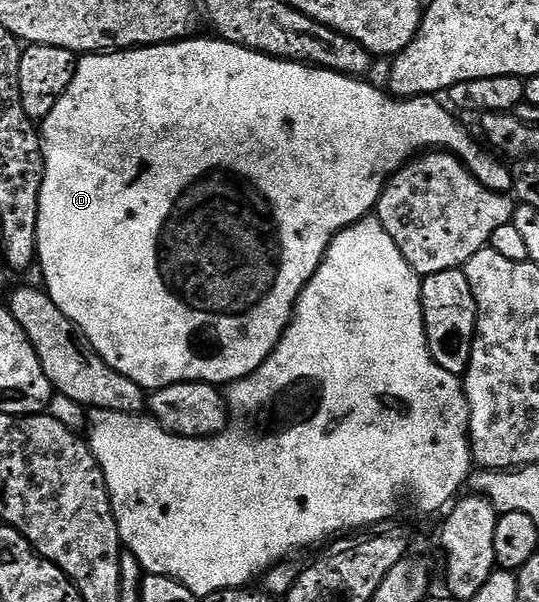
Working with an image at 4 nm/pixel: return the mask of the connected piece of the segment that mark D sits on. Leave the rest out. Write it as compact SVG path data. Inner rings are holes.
M212 37L213 39L197 38L178 39L175 43L155 43L151 47L118 49L108 53L89 53L78 58L77 72L73 74L71 85L67 85L67 89L59 97L55 109L51 109L51 113L43 120L43 126L39 131L45 153L45 176L41 182L41 200L39 201L36 262L41 268L44 290L48 291L49 296L55 301L55 305L59 305L59 309L63 309L63 313L80 329L90 348L96 351L99 357L103 357L103 361L107 361L107 365L111 365L111 369L115 369L123 377L135 381L149 393L158 391L159 388L172 383L228 385L236 383L239 379L247 378L255 369L259 369L259 365L263 365L263 361L267 361L267 357L275 350L277 343L283 337L283 333L289 328L289 323L293 319L293 311L297 307L297 299L303 293L305 286L311 281L311 277L319 269L331 241L344 227L349 227L352 223L357 223L366 218L376 208L381 190L385 188L385 182L388 181L389 176L398 171L400 167L405 166L410 159L414 158L415 153L424 152L426 149L444 149L456 155L468 167L469 172L487 189L506 193L514 190L512 170L508 166L505 168L500 163L502 160L492 150L486 149L480 142L477 144L469 136L468 129L452 115L454 112L444 102L442 102L443 104L440 103L440 98L431 95L419 95L414 99L399 99L390 94L388 90L382 89L380 91L379 88L365 83L369 81L361 77L341 75L338 71L327 71L323 67L314 67L291 59L276 59L273 55L264 55L262 51L240 47L220 37Z

